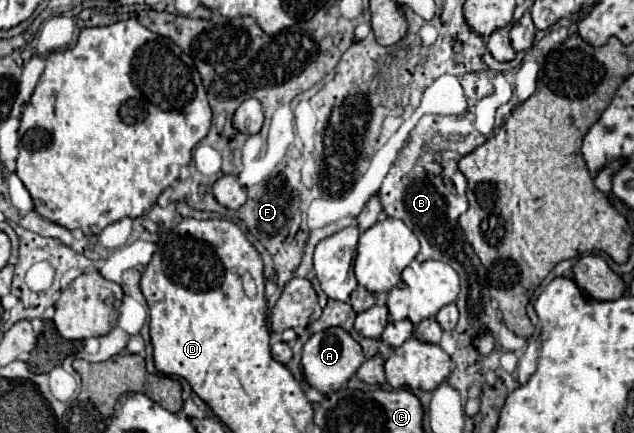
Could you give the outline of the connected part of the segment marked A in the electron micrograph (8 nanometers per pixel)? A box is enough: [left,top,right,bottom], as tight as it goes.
[301,328,365,394]

